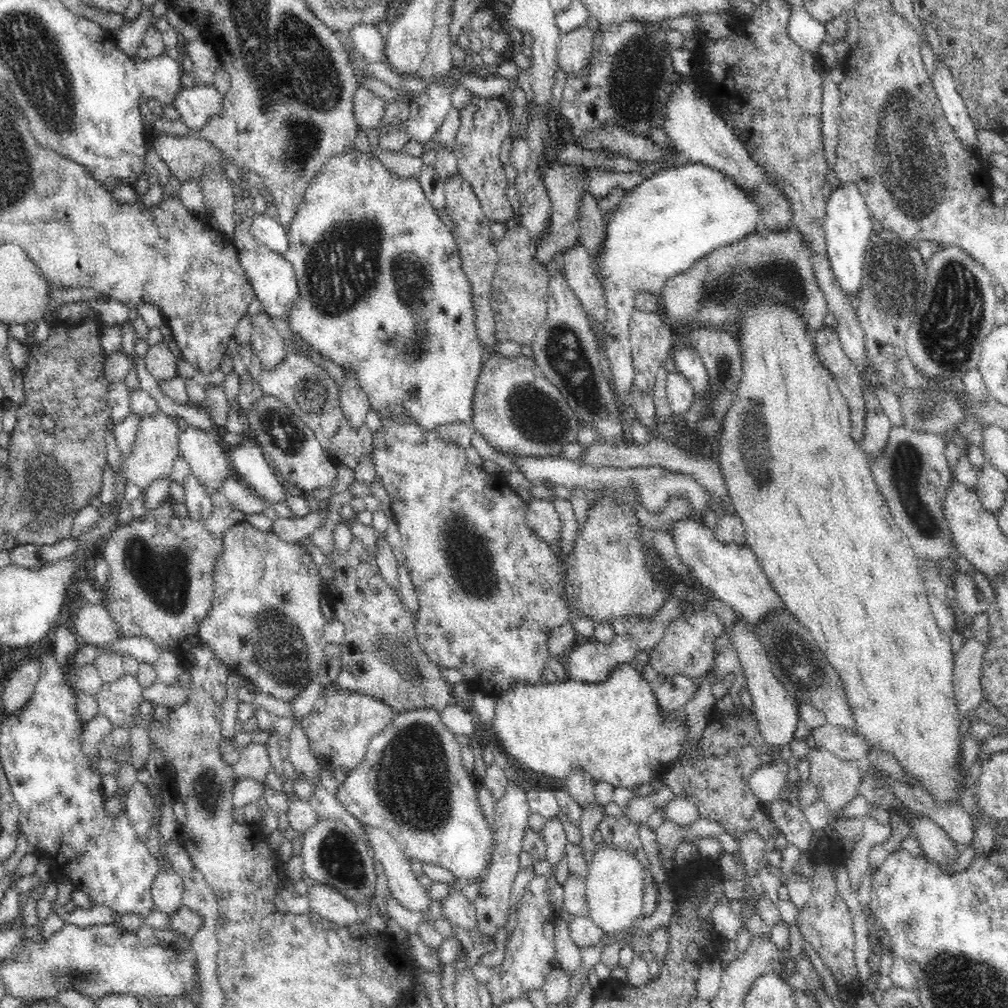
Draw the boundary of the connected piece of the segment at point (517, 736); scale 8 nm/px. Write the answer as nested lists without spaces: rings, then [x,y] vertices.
[[[628,662],[618,664],[610,677],[599,683],[583,683],[572,679],[567,681],[550,684],[540,682],[537,685],[531,685],[524,681],[510,681],[510,686],[506,686],[495,698],[494,718],[492,720],[492,728],[496,732],[496,738],[500,742],[500,746],[518,762],[523,768],[530,768],[534,772],[546,774],[562,778],[574,772],[574,768],[585,770],[592,778],[593,782],[610,782],[615,788],[632,788],[638,790],[642,786],[651,784],[655,779],[660,777],[664,768],[671,766],[677,758],[680,758],[682,749],[685,749],[686,741],[689,741],[689,714],[682,710],[661,710],[660,702],[657,701],[657,694],[654,694],[653,687],[650,682],[638,673]]]

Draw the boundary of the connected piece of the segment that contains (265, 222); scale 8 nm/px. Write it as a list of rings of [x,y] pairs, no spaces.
[[[268,213],[254,215],[250,224],[250,233],[256,241],[264,243],[270,250],[283,255],[289,247],[287,230]]]

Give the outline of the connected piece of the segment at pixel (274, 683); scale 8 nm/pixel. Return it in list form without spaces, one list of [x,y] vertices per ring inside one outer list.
[[[246,522],[226,530],[224,534],[224,543],[220,562],[217,564],[214,585],[214,602],[213,609],[209,615],[202,621],[199,628],[199,637],[202,643],[211,646],[214,654],[222,659],[222,662],[230,668],[232,673],[240,675],[246,681],[255,685],[257,691],[269,694],[271,697],[277,698],[280,701],[290,703],[294,697],[298,696],[308,685],[312,679],[317,678],[321,662],[327,642],[323,639],[323,630],[326,624],[322,610],[320,609],[320,598],[322,590],[320,590],[320,577],[318,577],[318,568],[311,555],[300,544],[289,544],[281,540],[271,529],[262,530],[251,526]]]

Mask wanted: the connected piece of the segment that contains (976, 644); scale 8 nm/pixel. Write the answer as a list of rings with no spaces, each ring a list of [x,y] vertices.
[[[975,638],[967,640],[960,648],[954,663],[954,692],[957,695],[958,710],[961,718],[966,719],[968,712],[982,702],[982,664],[987,645]]]

